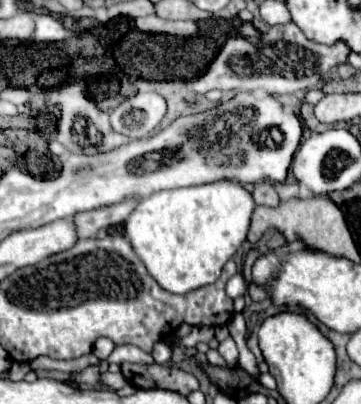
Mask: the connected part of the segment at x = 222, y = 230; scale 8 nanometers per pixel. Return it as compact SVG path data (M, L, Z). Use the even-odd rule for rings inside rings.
M236 181L162 189L136 205L126 221L126 237L160 287L190 293L220 277L224 263L246 241L254 207L252 195Z

